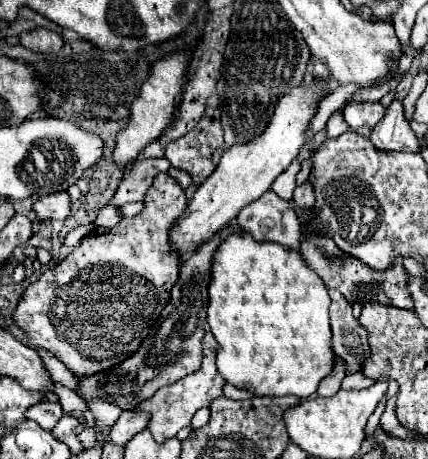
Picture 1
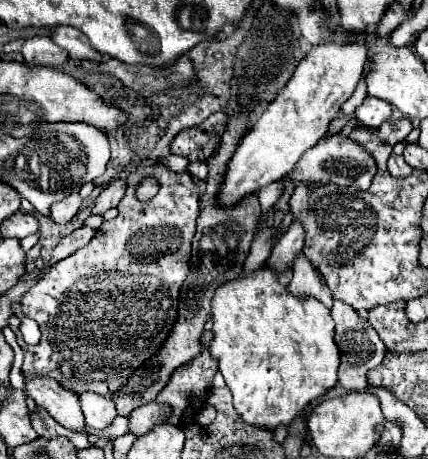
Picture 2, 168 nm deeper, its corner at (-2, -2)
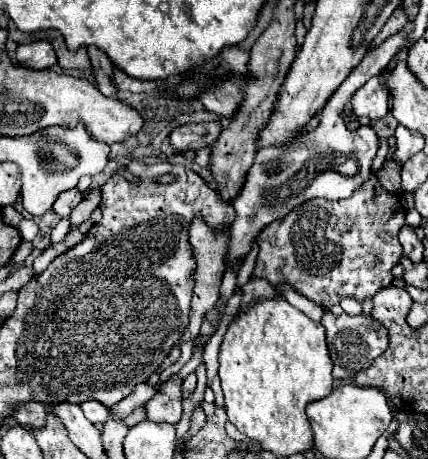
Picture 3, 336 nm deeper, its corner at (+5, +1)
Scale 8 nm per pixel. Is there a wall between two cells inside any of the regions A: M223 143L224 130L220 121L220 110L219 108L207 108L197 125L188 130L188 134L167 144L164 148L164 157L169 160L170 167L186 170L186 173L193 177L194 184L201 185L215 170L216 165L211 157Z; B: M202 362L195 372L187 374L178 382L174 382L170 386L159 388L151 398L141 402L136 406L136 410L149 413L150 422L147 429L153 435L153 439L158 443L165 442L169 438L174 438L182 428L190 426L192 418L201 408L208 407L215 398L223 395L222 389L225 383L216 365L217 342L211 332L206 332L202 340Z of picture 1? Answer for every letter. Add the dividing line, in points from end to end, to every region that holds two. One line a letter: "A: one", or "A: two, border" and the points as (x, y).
A: one
B: one

